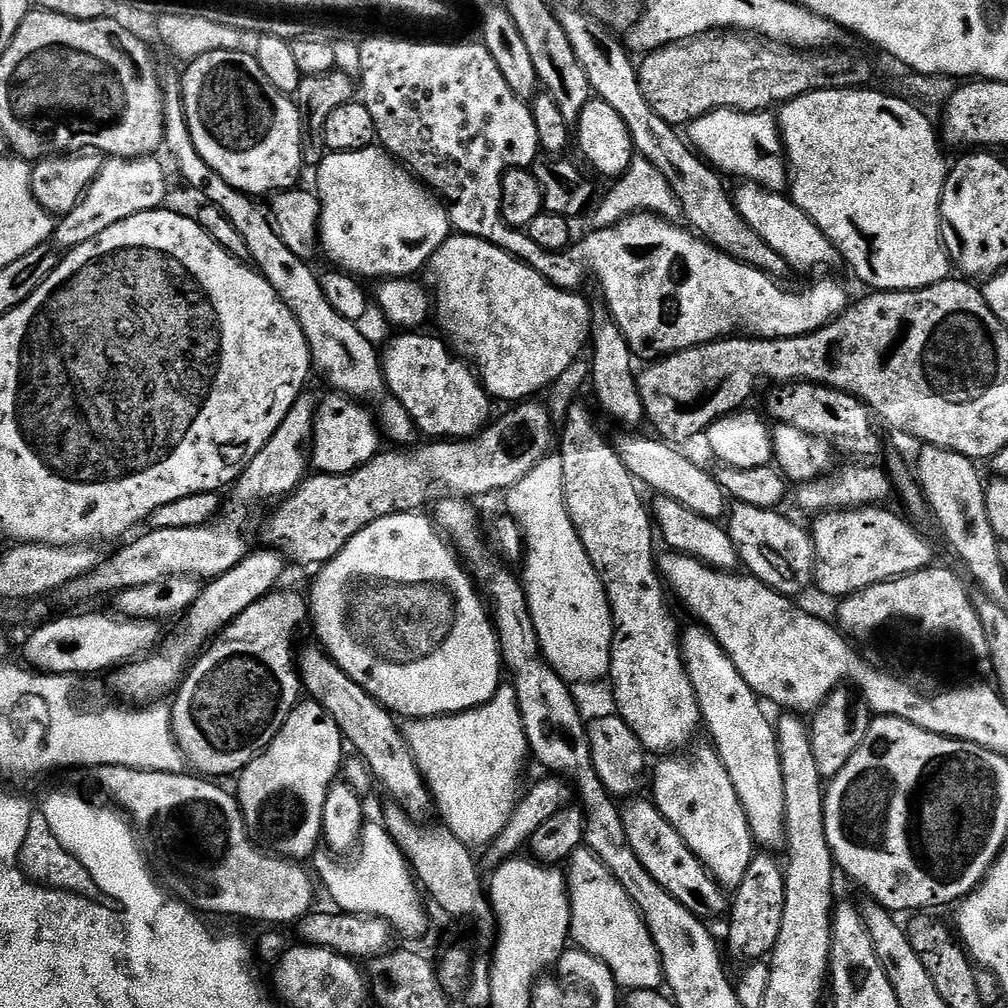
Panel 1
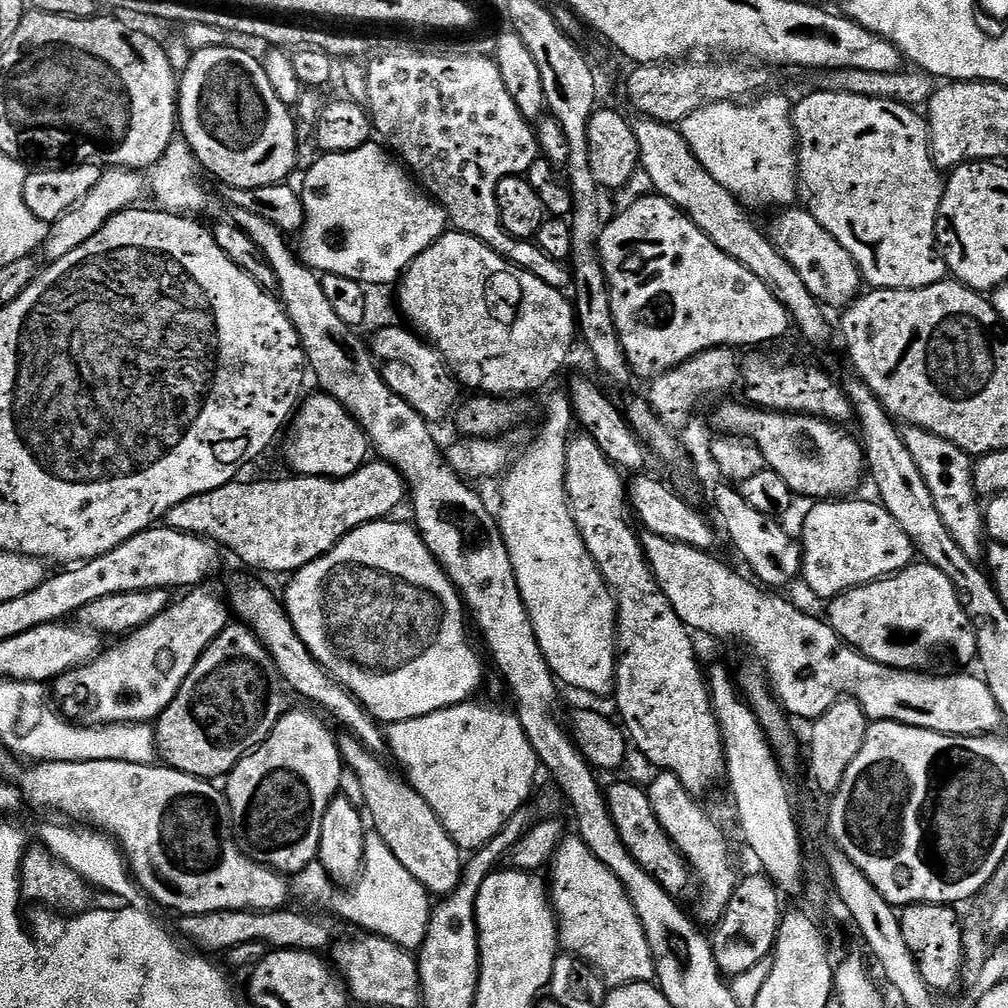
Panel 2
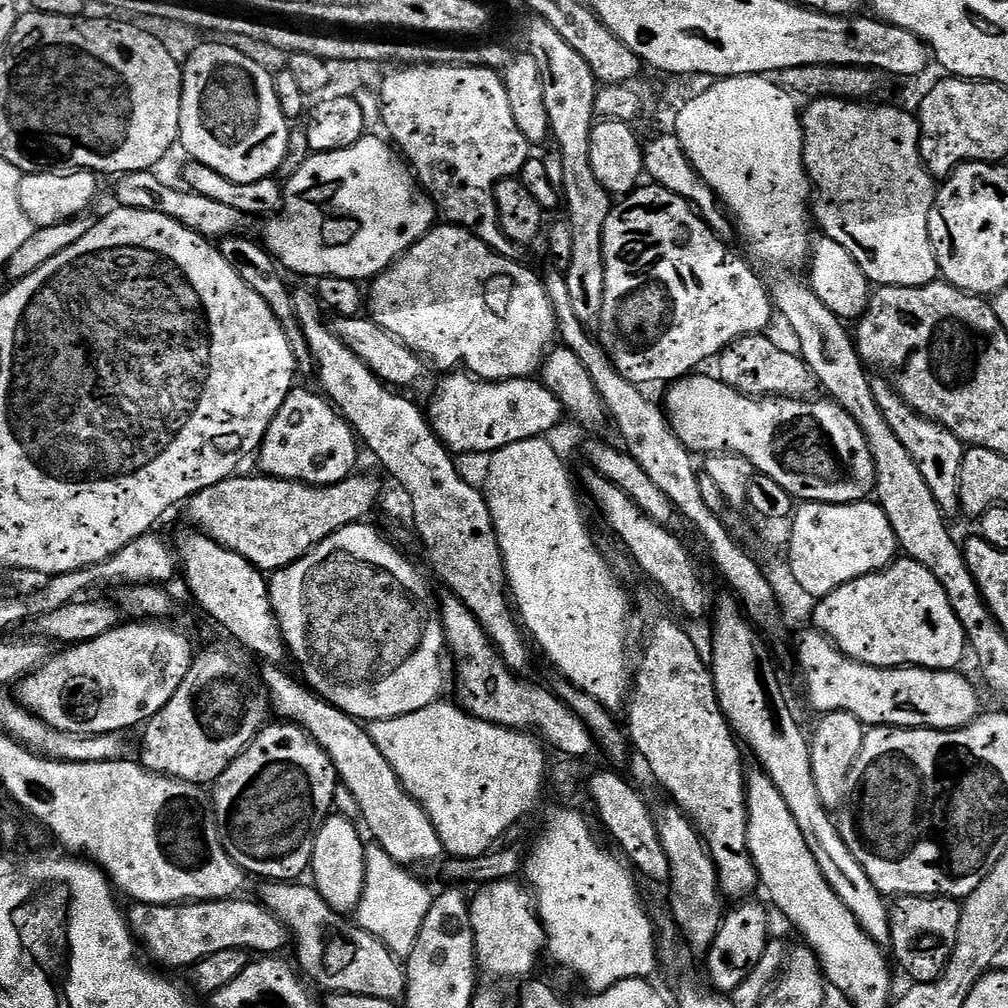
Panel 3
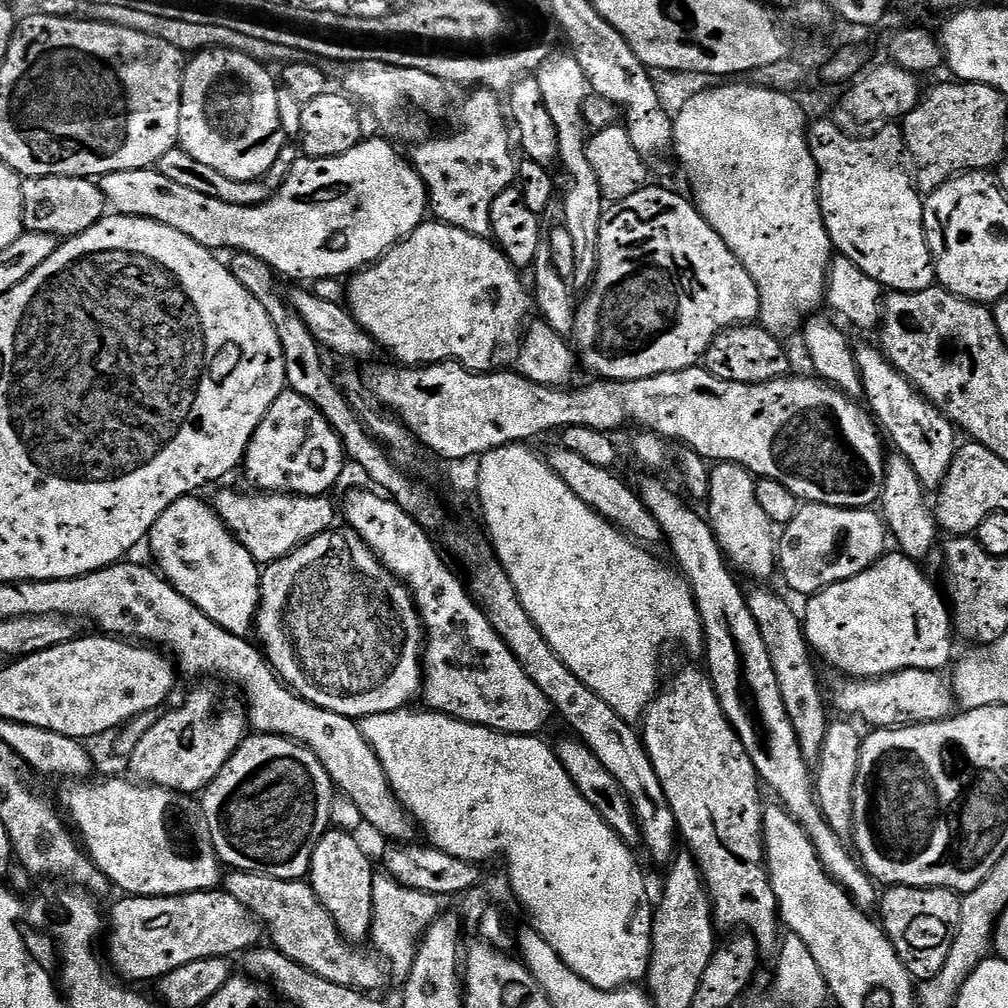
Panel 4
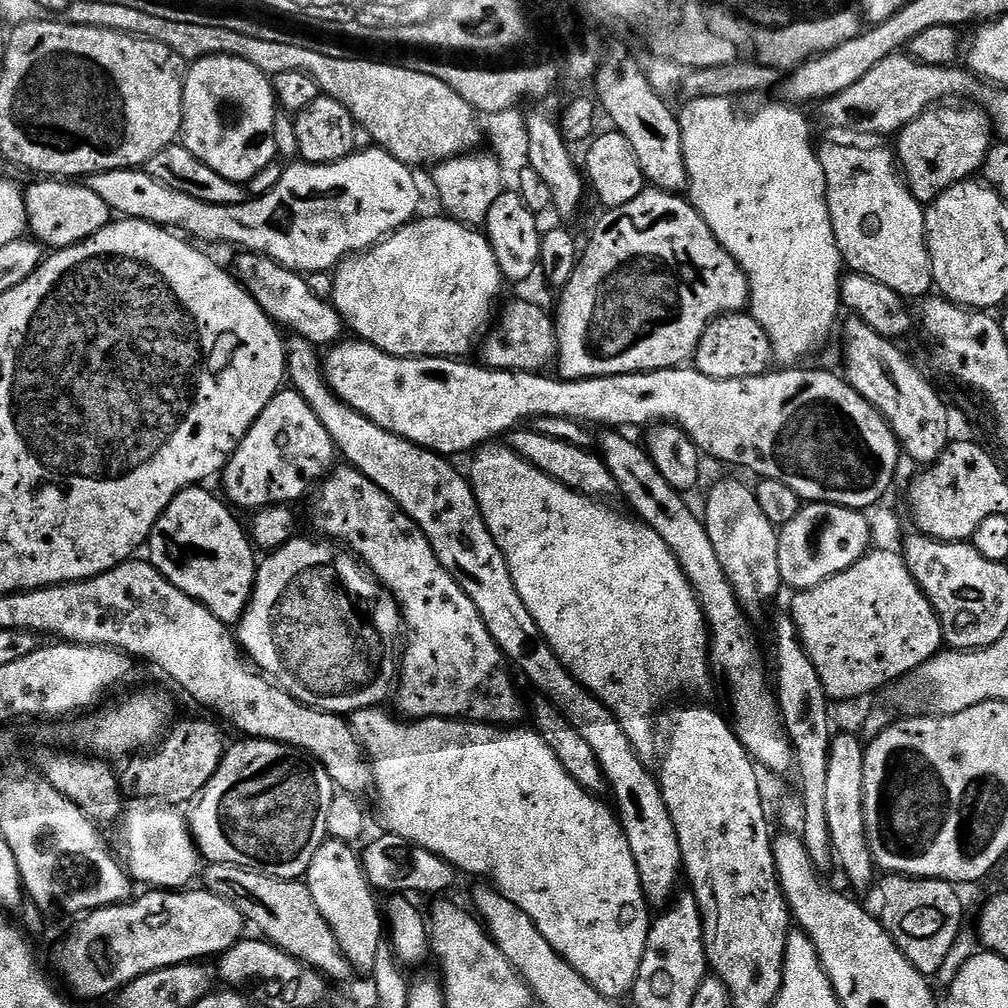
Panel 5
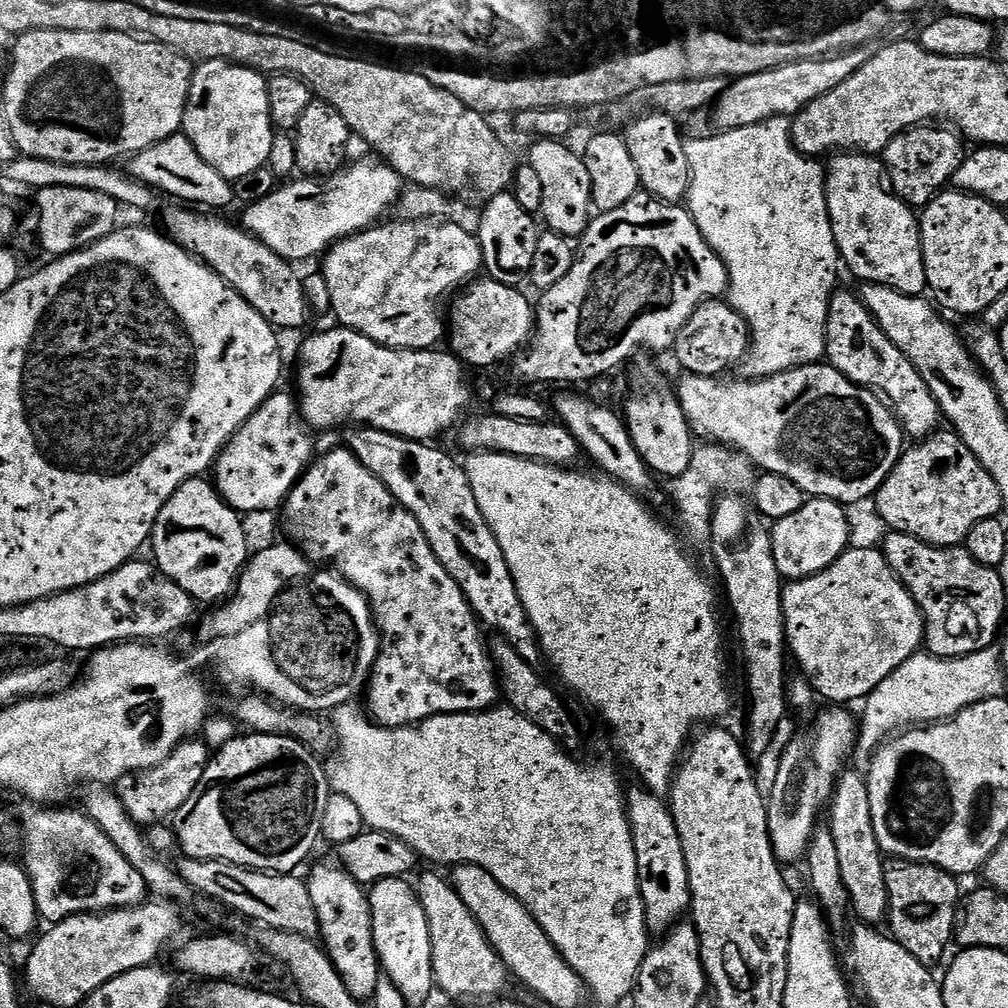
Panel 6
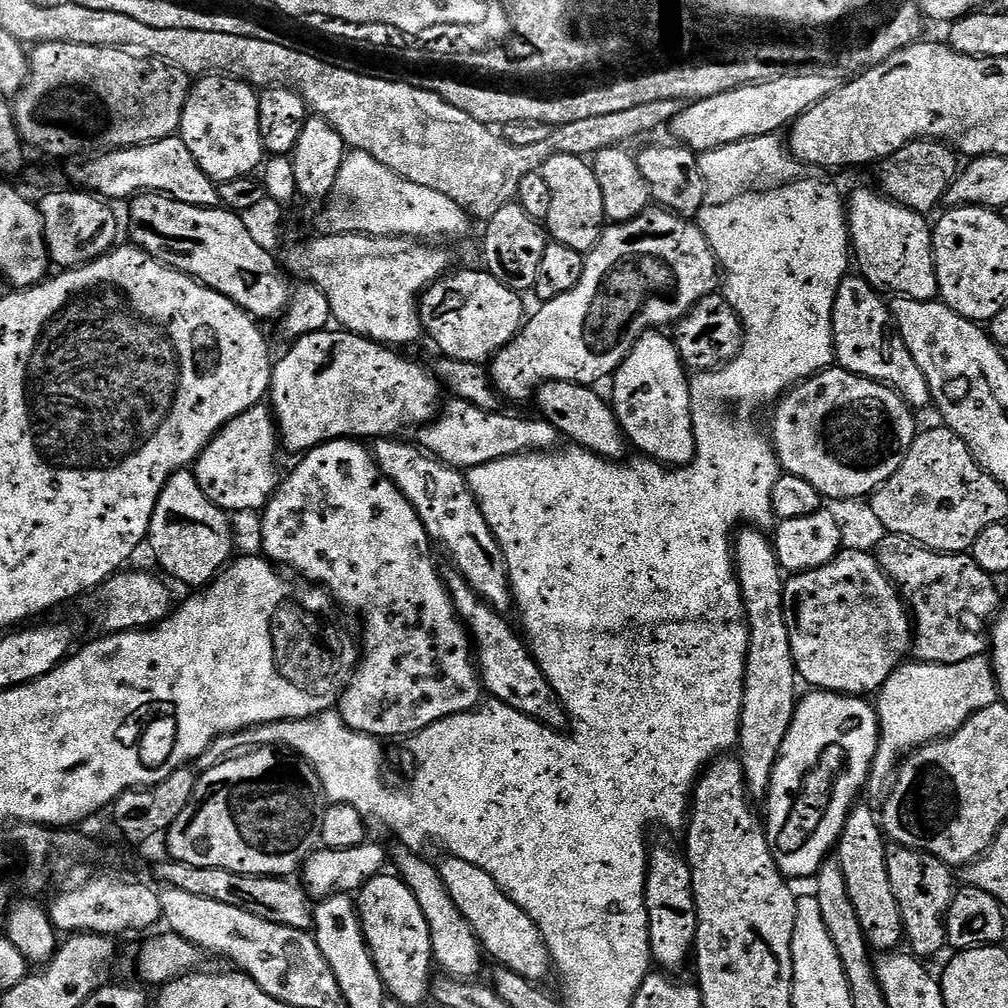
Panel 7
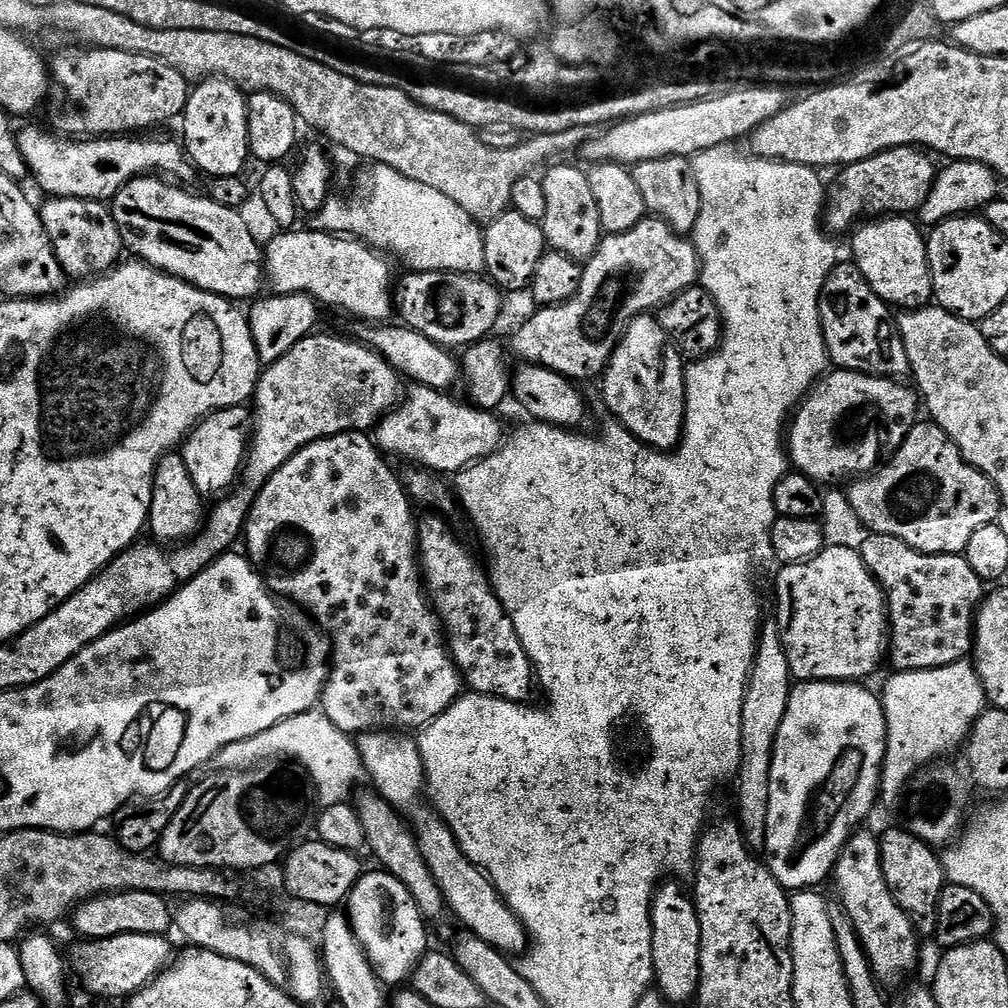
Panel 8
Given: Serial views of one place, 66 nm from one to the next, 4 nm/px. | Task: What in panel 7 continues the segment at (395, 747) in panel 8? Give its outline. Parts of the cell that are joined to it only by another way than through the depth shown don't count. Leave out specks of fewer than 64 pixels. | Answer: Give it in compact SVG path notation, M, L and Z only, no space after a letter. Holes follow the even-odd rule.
M448 854L445 857L438 864L440 877L458 910L476 931L485 953L491 959L493 956L497 965L522 974L522 978L533 982L543 981L543 976L550 972L553 963L540 927L532 921L530 914L500 888L489 872L457 856Z

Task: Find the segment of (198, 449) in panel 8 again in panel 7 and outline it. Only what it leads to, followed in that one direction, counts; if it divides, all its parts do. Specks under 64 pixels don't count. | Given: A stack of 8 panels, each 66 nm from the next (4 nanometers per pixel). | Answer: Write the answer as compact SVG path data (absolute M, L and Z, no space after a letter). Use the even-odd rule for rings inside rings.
M261 402L234 418L202 450L194 471L201 490L229 514L263 509L275 494L281 473L276 473L278 424L267 403Z

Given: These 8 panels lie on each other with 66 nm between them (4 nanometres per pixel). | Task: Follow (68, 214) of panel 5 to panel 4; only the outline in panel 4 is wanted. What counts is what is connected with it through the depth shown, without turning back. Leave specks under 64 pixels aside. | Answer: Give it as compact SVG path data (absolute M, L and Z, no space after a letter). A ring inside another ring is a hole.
M30 176L22 183L22 214L29 232L57 238L77 236L94 226L106 214L106 201L99 183L82 176Z

